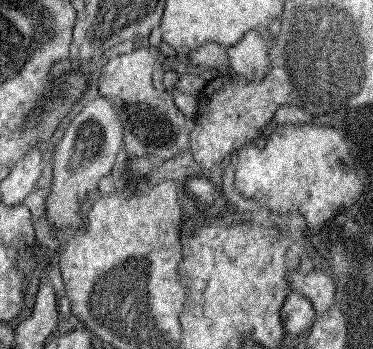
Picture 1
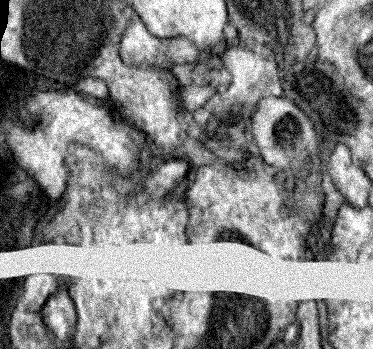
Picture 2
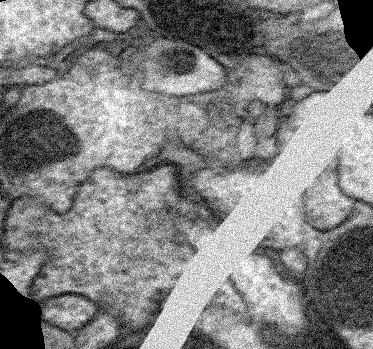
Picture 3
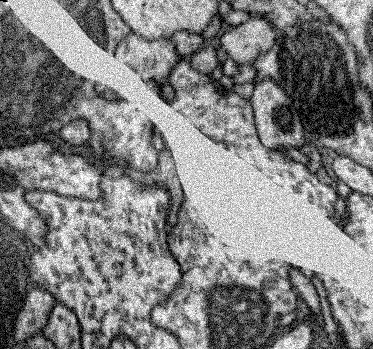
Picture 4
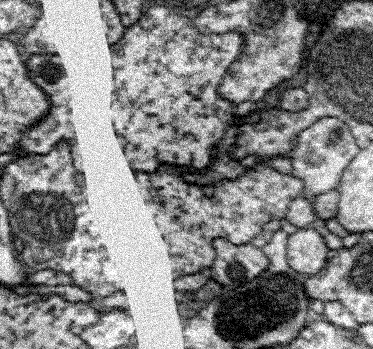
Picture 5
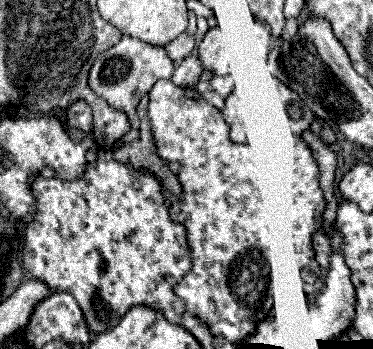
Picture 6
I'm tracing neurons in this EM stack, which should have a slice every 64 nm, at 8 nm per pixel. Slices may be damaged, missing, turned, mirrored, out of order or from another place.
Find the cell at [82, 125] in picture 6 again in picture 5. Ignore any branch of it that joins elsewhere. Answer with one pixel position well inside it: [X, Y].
[294, 100]

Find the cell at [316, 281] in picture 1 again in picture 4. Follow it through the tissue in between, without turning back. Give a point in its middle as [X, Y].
[35, 315]

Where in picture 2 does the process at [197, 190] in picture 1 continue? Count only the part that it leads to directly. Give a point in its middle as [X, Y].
[124, 236]

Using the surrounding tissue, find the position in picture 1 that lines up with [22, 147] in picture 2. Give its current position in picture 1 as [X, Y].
[352, 187]

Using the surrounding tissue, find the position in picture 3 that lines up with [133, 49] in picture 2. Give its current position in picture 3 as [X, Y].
[329, 214]

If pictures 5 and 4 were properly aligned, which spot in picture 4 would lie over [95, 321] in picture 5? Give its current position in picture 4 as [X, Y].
[354, 192]

